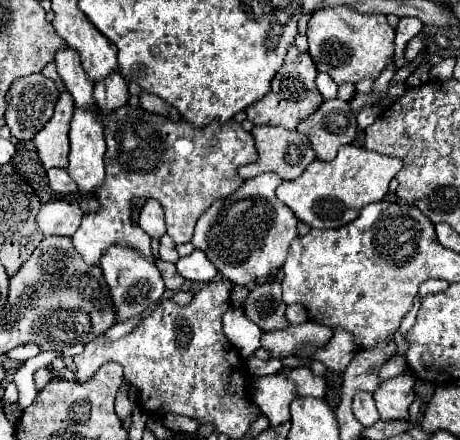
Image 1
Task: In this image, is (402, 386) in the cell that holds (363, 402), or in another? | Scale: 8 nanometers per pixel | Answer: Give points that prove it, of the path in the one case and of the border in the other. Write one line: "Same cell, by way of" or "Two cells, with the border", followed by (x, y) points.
Two cells, with the border (373, 393), (376, 408), (380, 413), (381, 419)

